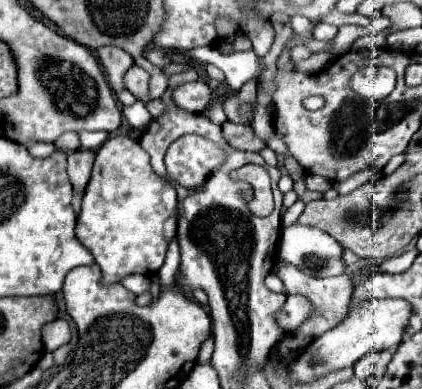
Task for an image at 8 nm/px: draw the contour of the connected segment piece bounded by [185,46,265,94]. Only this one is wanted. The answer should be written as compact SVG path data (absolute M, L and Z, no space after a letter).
M203 46L203 48L191 49L185 54L189 58L193 58L195 62L211 62L217 68L221 68L225 72L225 78L227 78L227 84L231 88L231 94L239 94L241 86L249 78L255 78L265 70L265 64L261 62L259 56L255 56L255 52L221 54L219 50L211 48L211 46Z

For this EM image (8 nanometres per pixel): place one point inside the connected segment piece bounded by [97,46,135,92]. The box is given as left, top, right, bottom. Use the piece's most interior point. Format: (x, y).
(116, 62)

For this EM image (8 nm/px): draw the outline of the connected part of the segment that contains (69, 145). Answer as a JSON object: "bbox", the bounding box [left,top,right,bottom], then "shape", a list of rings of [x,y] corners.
{"bbox":[54,132,80,152],"shape":[[[66,132],[60,136],[54,145],[57,149],[70,152],[80,148],[80,141],[76,132]]]}

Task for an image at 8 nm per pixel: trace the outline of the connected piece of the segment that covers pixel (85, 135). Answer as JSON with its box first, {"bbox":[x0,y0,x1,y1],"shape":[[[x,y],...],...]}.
{"bbox":[79,132,109,150],"shape":[[[79,132],[79,138],[81,138],[81,148],[97,150],[109,138],[109,134],[107,132]]]}

